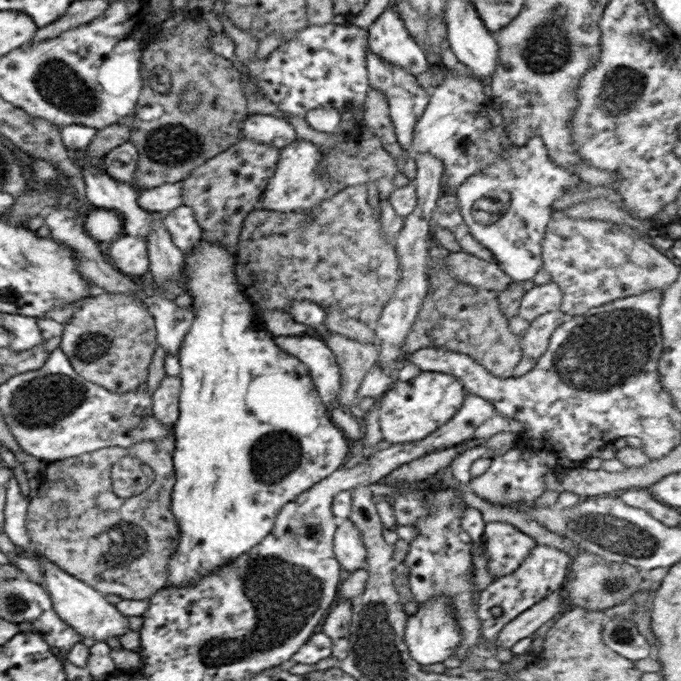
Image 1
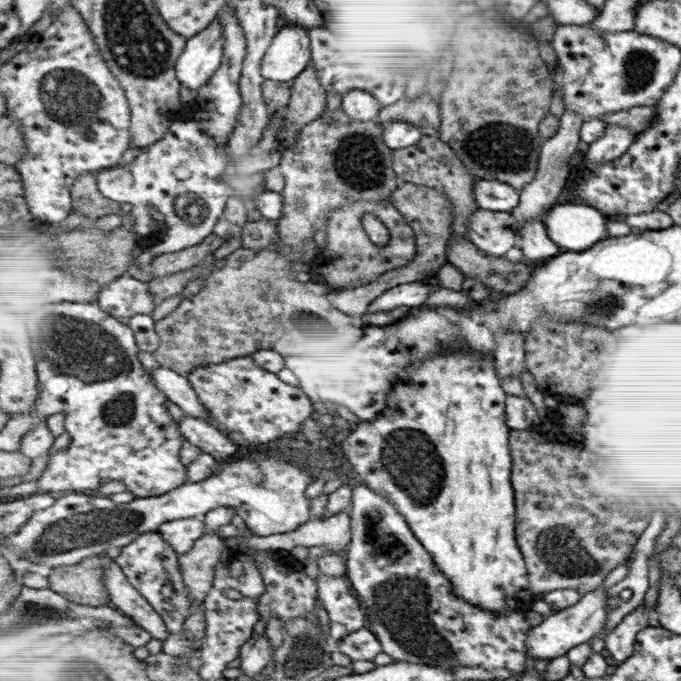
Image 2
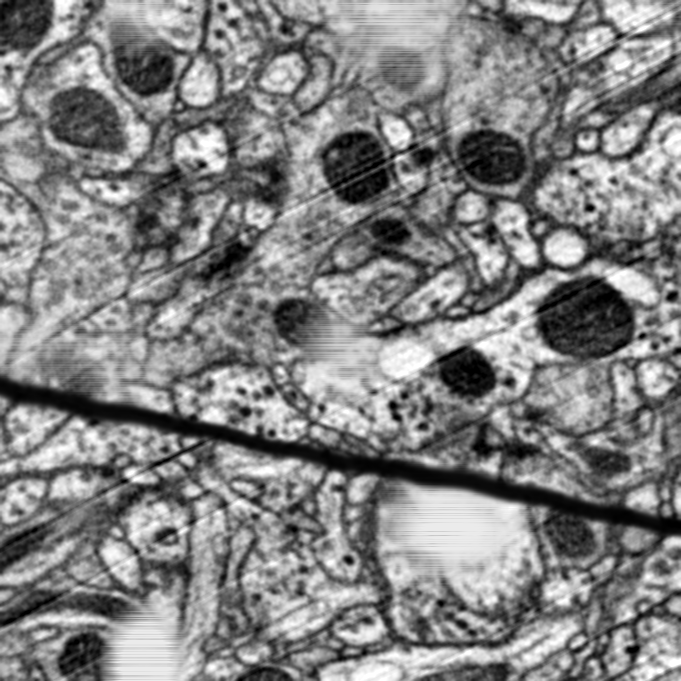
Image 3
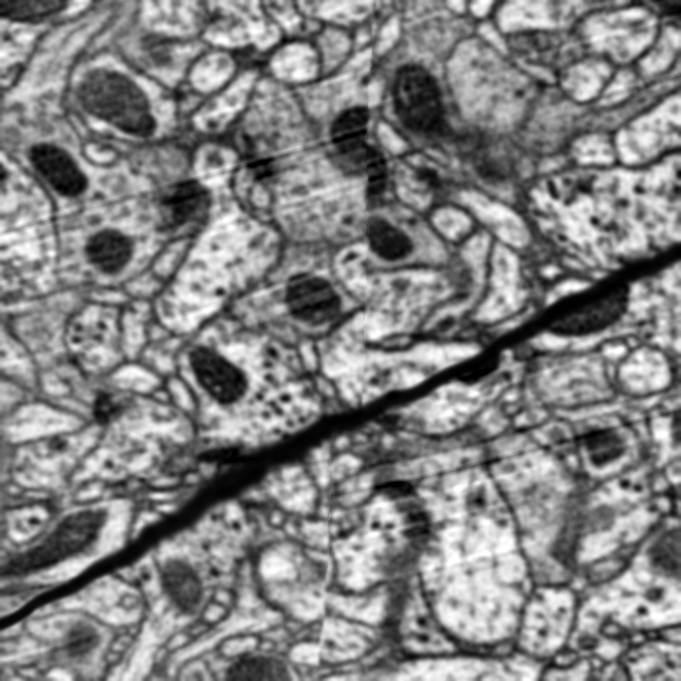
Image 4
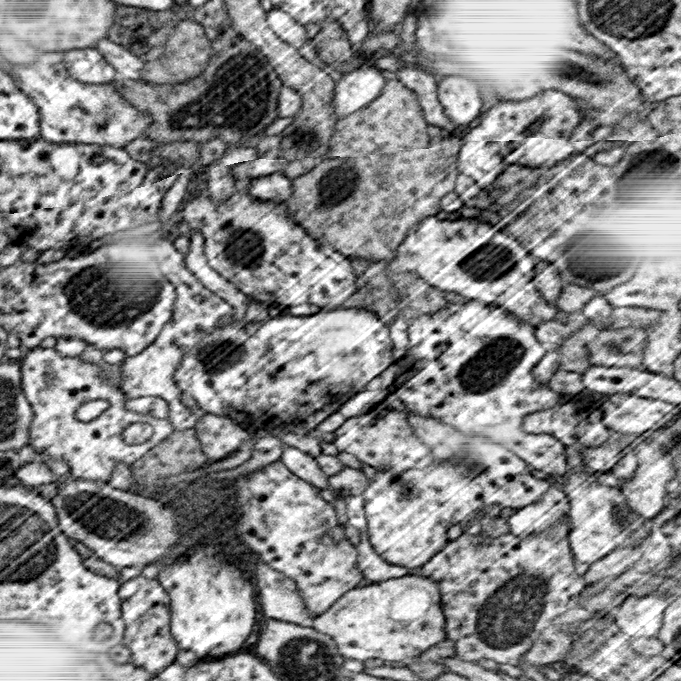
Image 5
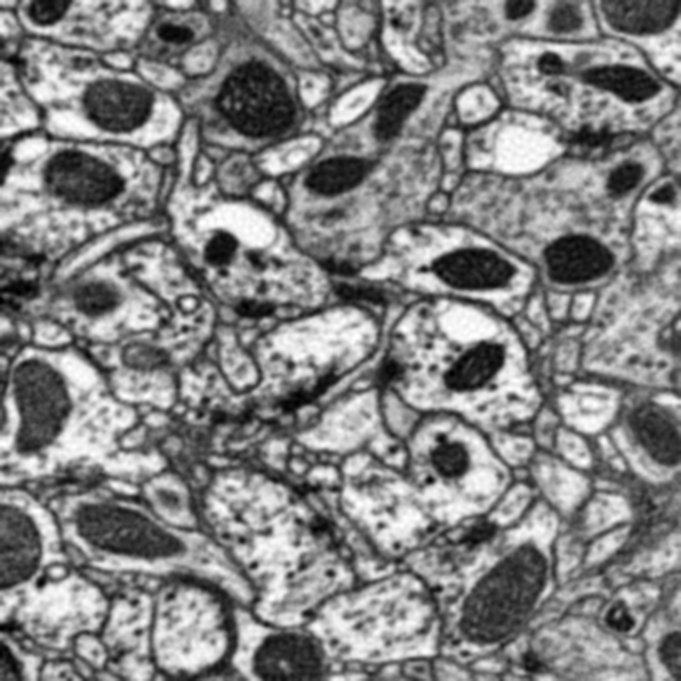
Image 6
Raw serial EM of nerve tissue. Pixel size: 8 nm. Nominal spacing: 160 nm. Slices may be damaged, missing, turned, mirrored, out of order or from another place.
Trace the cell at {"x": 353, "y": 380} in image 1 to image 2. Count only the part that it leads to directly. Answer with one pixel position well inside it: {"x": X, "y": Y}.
{"x": 337, "y": 161}

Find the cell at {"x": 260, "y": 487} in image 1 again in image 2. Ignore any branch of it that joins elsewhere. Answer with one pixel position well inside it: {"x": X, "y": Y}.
{"x": 439, "y": 453}

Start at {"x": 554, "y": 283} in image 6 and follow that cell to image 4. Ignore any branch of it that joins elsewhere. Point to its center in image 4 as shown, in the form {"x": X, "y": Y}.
{"x": 109, "y": 221}

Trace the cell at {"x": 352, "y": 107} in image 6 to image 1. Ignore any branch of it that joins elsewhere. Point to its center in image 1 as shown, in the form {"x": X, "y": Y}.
{"x": 389, "y": 39}

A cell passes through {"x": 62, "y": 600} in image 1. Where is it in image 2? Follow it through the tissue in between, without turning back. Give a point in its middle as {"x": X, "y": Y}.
{"x": 558, "y": 632}

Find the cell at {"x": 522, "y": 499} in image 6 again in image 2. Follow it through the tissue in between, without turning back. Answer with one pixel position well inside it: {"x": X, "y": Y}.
{"x": 151, "y": 567}

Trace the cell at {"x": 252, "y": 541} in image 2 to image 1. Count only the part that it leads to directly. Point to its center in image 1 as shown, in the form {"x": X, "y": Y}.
{"x": 349, "y": 548}

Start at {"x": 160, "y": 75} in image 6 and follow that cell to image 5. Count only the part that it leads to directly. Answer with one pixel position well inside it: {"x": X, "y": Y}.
{"x": 130, "y": 67}

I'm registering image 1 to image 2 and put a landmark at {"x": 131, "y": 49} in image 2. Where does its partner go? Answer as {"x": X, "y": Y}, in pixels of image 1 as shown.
{"x": 549, "y": 49}

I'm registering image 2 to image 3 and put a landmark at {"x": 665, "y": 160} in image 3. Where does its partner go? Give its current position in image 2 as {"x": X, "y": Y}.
{"x": 667, "y": 151}

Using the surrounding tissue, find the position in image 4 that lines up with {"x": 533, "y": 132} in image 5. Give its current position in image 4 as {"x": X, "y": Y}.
{"x": 134, "y": 118}

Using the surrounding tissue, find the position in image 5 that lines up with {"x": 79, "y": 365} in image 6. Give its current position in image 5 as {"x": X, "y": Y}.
{"x": 97, "y": 363}

